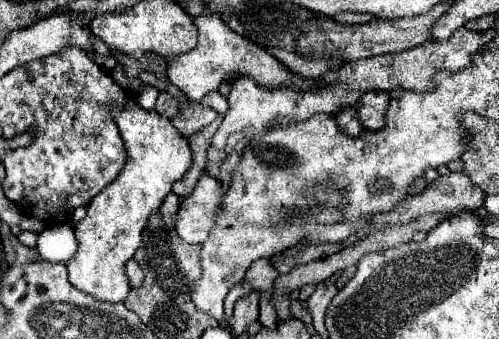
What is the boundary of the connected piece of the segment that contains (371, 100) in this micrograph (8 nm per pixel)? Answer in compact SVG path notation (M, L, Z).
M366 92L364 98L360 98L358 104L354 106L358 110L362 126L368 130L382 130L388 102L390 102L388 92Z

